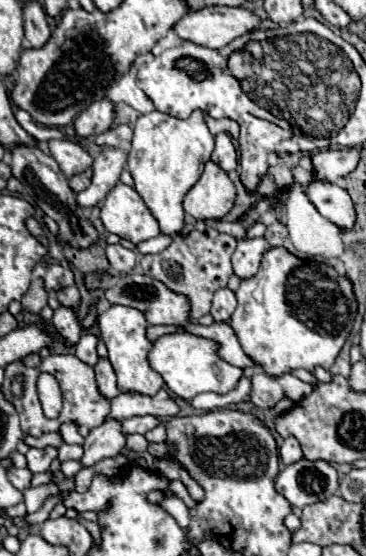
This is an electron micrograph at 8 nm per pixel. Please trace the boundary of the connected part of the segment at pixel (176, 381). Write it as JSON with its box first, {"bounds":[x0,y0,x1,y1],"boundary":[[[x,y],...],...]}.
{"bounds":[148,334,242,400],"boundary":[[[164,334],[152,342],[152,350],[148,354],[148,362],[152,370],[156,370],[166,386],[180,398],[192,400],[200,392],[216,392],[226,394],[236,388],[242,378],[242,368],[230,366],[216,354],[216,344],[212,340],[194,336],[194,334]]]}

